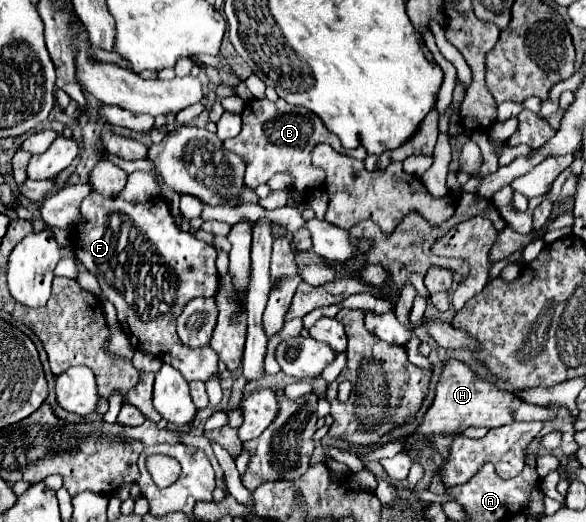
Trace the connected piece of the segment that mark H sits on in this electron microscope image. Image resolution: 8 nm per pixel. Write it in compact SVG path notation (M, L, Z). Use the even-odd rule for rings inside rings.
M448 360L442 370L442 380L436 386L436 398L430 410L424 416L424 422L418 426L418 434L456 434L466 430L468 426L486 426L486 428L498 428L512 422L530 422L540 420L548 422L556 418L556 412L548 406L532 406L506 390L496 388L494 384L480 380L470 368L458 360Z

